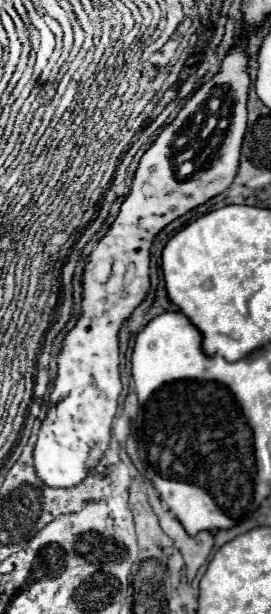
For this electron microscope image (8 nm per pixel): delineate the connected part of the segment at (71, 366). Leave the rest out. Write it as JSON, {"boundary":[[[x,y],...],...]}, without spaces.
{"boundary":[[[235,45],[223,59],[221,71],[191,95],[173,123],[145,151],[119,217],[89,255],[83,273],[83,313],[63,341],[49,411],[33,449],[35,475],[47,487],[79,485],[107,451],[121,393],[117,329],[149,291],[149,247],[155,235],[233,183],[247,129],[247,89],[247,55]]]}

